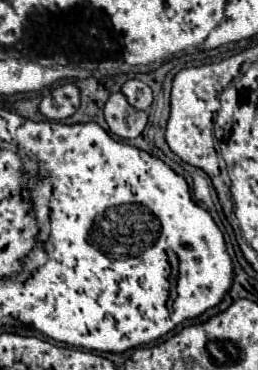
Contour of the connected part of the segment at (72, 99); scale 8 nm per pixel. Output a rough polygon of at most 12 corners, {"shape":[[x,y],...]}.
{"shape":[[73,83],[55,87],[39,111],[53,121],[71,117],[80,106]]}

